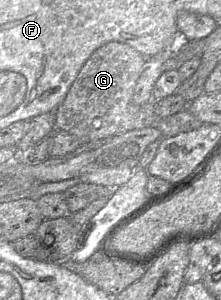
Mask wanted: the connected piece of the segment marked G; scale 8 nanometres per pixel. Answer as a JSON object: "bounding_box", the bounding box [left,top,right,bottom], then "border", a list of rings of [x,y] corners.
{"bounding_box":[53,41,202,144],"border":[[[112,41],[100,46],[85,62],[65,99],[53,112],[54,131],[67,132],[77,137],[81,144],[86,144],[146,127],[158,129],[161,132],[162,138],[172,137],[179,133],[199,128],[202,123],[188,109],[167,118],[160,118],[153,111],[153,101],[143,105],[134,103],[134,88],[146,61],[147,58],[145,56],[124,43]]]}

